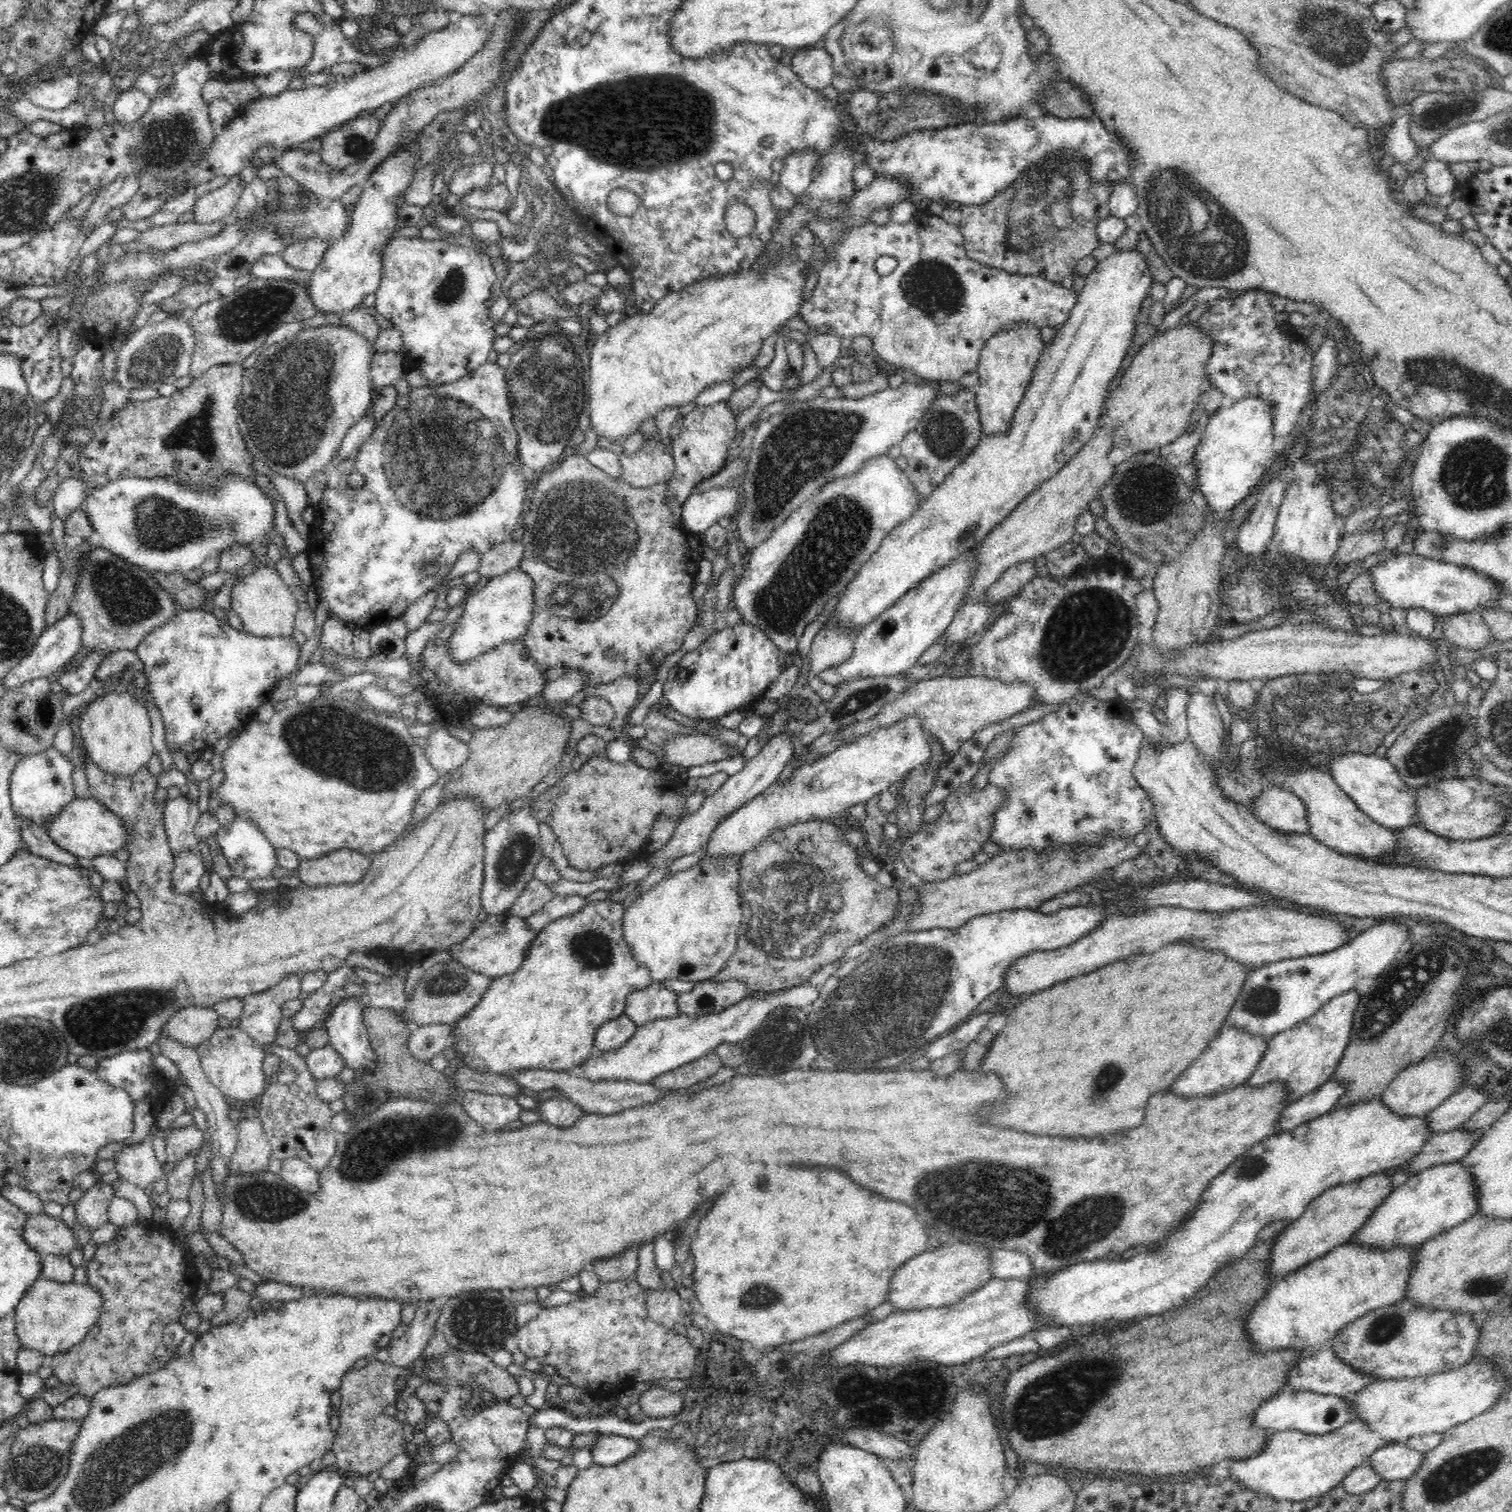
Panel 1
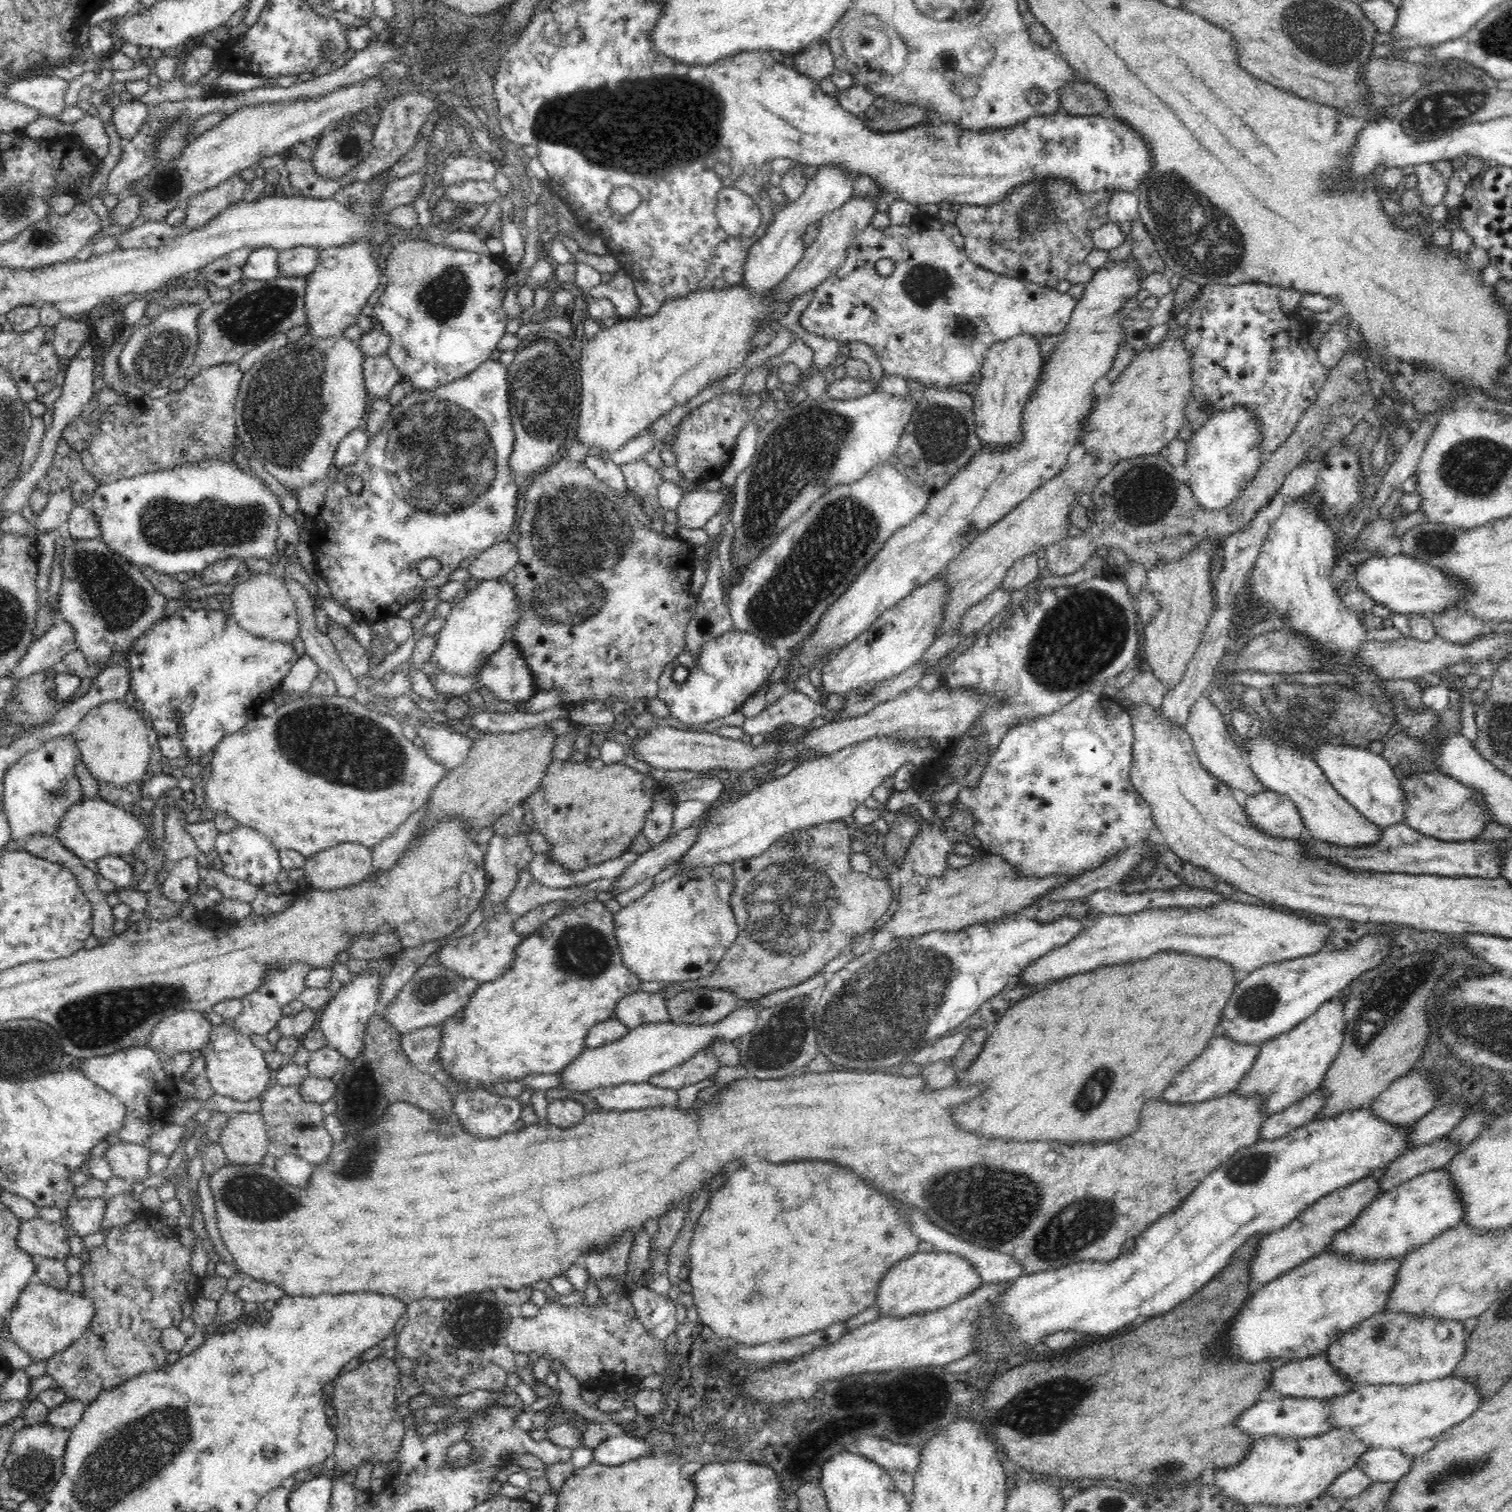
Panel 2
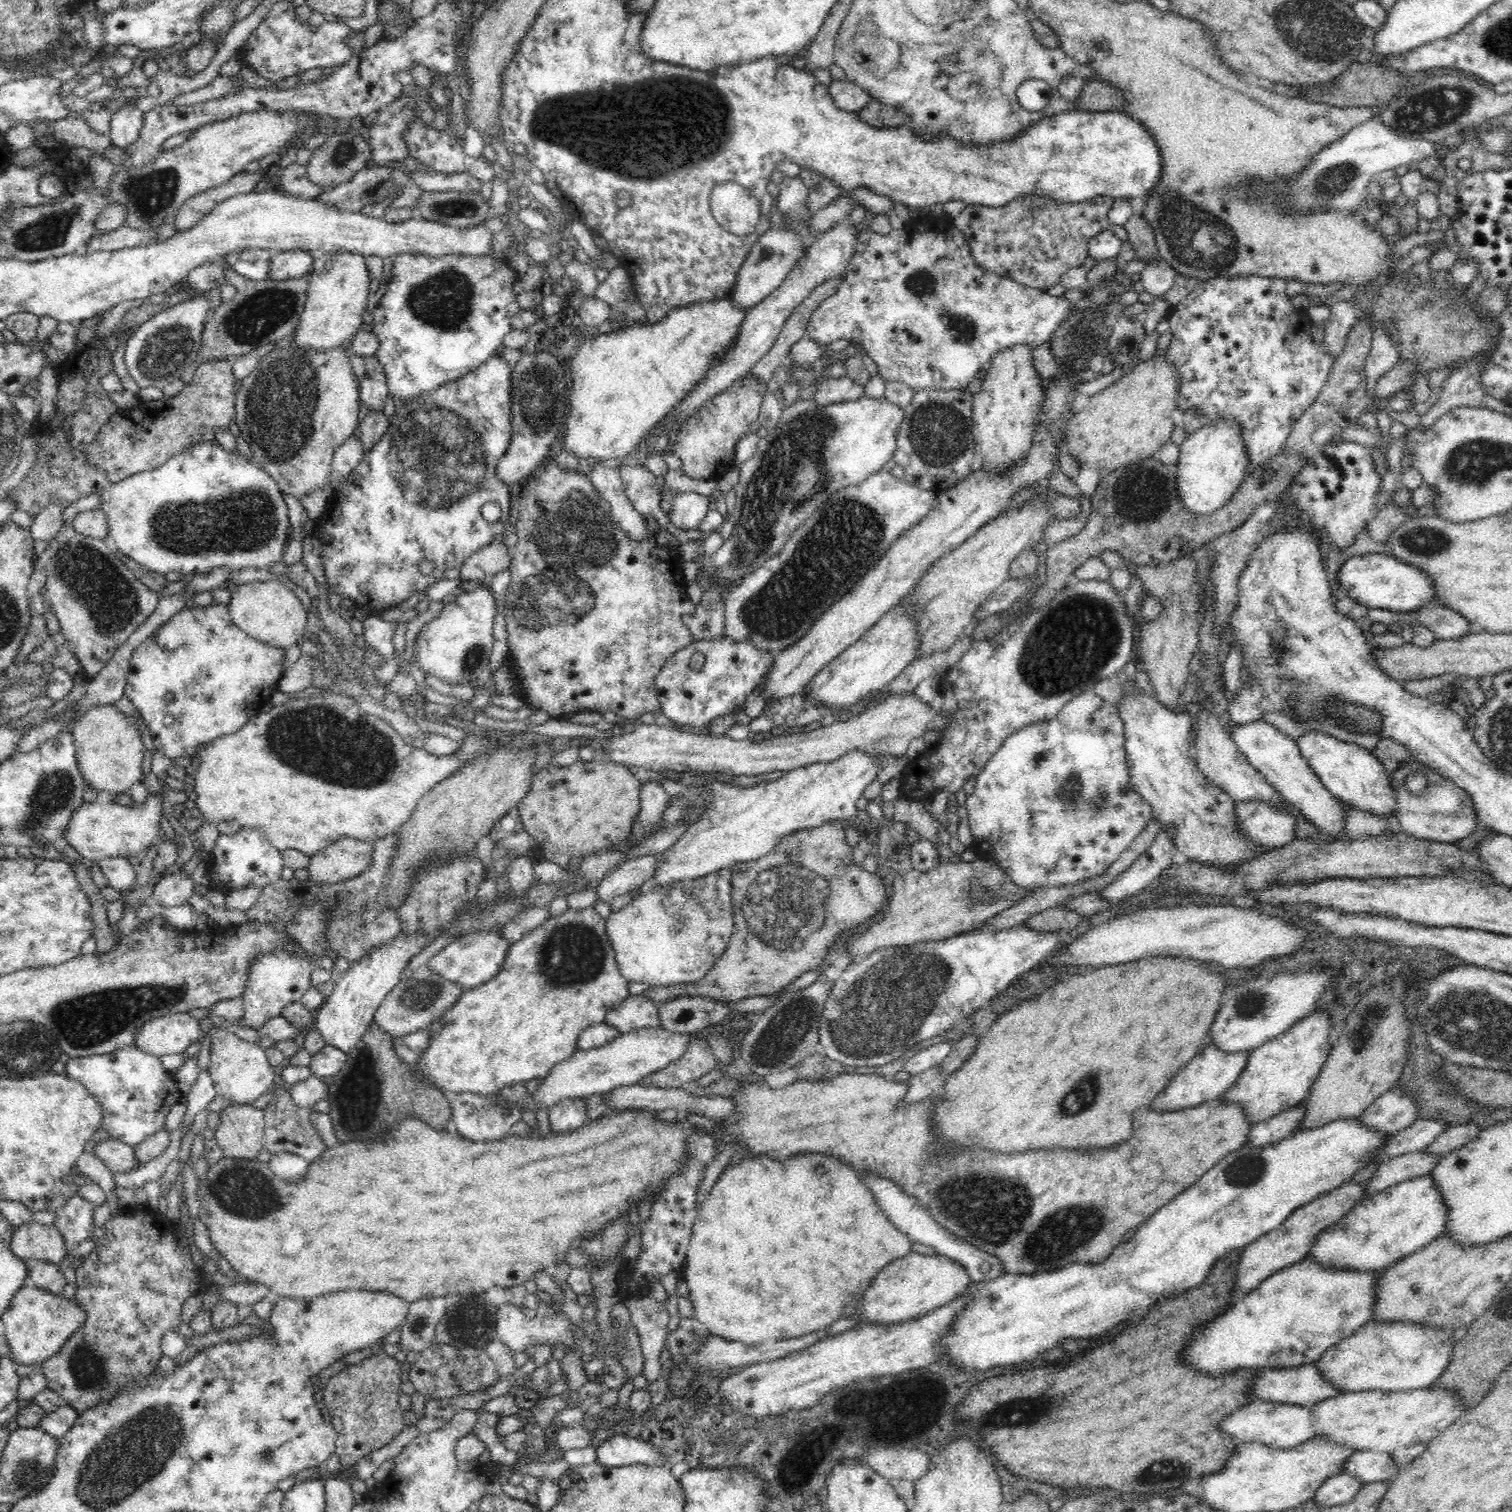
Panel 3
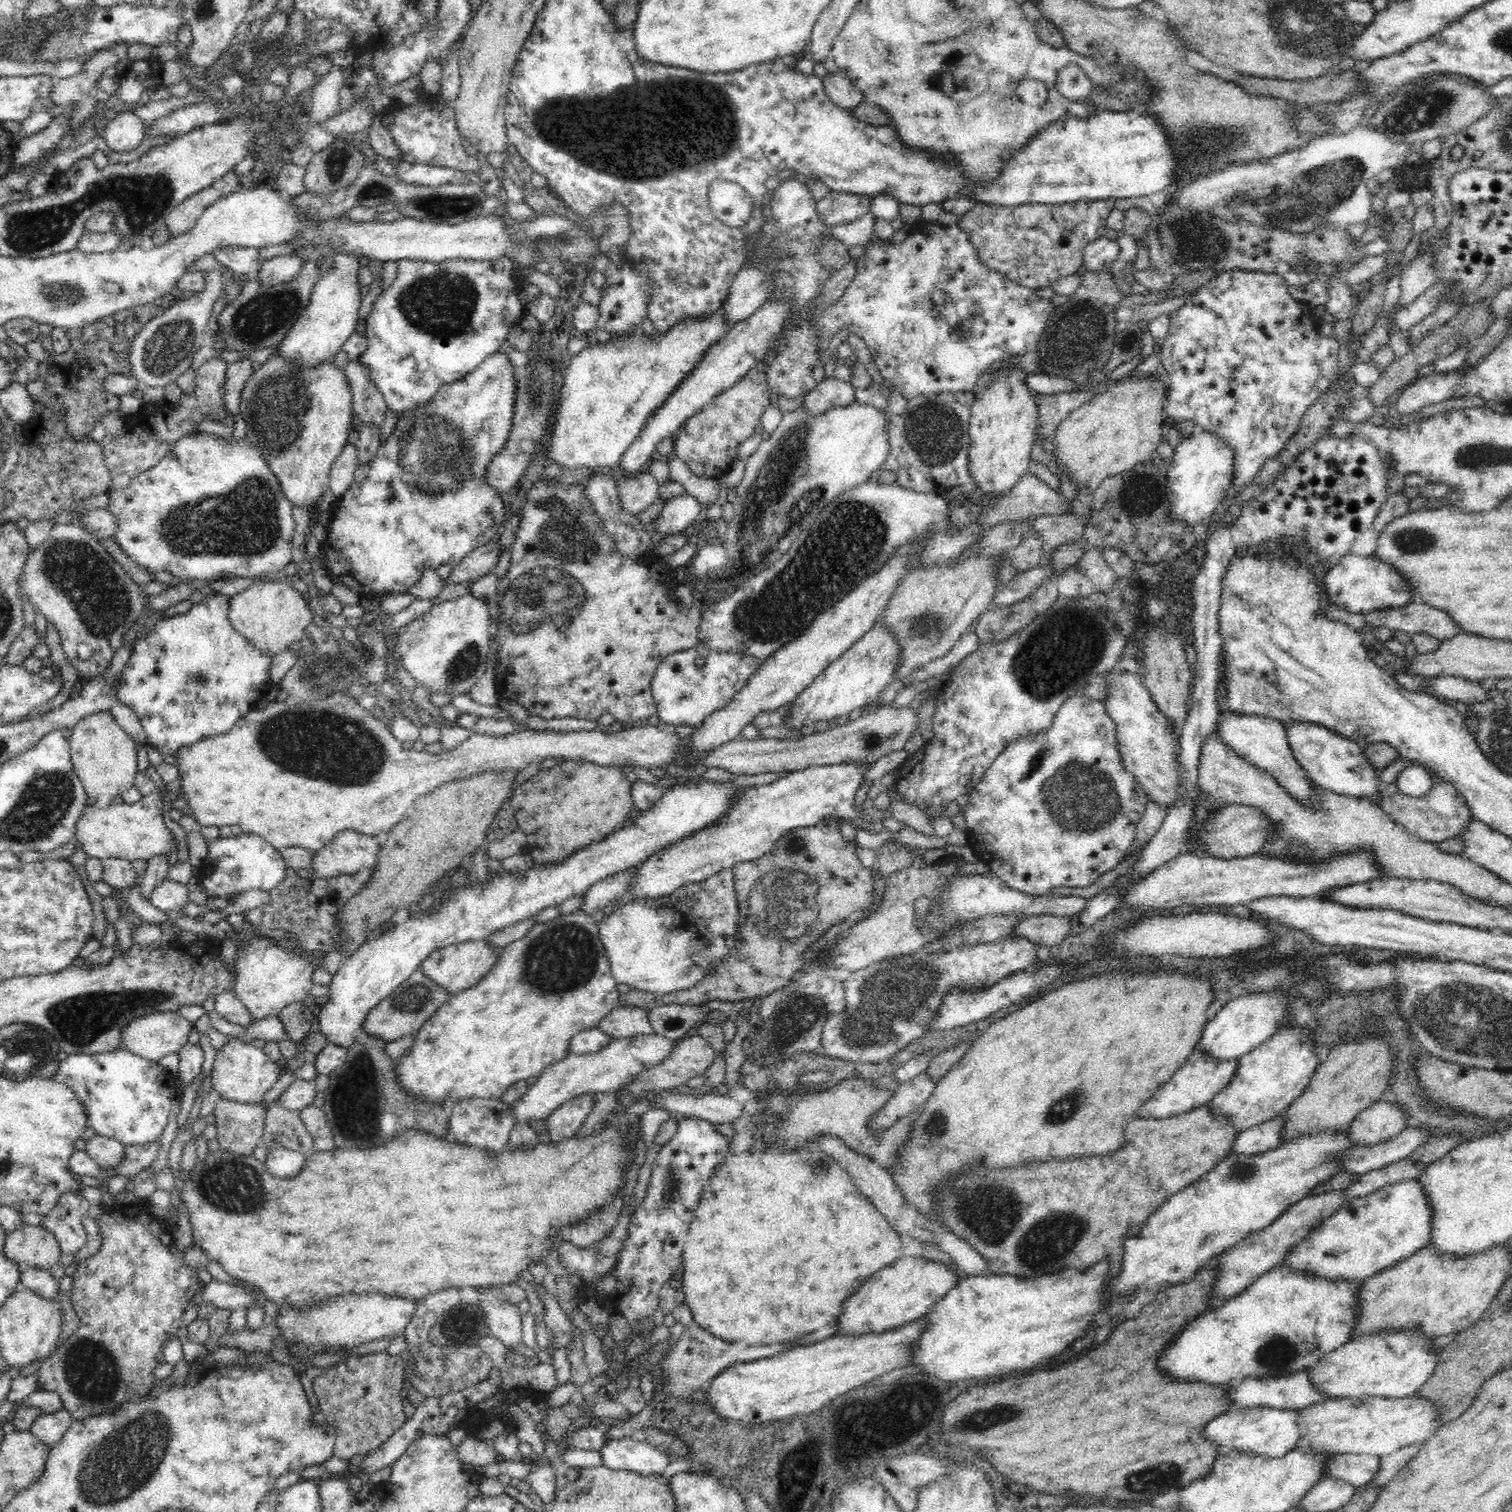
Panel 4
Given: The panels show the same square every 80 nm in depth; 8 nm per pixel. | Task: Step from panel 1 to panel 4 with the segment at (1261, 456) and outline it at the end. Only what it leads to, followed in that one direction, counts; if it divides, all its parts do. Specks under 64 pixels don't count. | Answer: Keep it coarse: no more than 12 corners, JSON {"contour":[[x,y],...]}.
{"contour":[[1196,432],[1166,473],[1170,518],[1192,527],[1231,487],[1233,450]]}

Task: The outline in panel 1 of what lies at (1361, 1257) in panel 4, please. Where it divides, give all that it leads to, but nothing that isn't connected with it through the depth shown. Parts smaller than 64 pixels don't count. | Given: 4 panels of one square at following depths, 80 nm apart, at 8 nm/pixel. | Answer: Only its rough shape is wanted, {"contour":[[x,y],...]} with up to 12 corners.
{"contour":[[1457,1161],[1408,1176],[1348,1244],[1418,1248],[1478,1212]]}

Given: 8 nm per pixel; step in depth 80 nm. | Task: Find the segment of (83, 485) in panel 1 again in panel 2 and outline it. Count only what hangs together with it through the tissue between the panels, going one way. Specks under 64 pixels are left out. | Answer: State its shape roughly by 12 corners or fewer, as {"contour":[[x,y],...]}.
{"contour":[[71,492],[50,497],[35,518],[36,535],[58,531],[76,506]]}

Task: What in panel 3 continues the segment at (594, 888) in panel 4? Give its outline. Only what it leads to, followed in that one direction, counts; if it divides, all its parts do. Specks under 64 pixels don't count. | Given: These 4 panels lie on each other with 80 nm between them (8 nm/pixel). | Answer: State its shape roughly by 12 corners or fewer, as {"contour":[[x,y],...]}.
{"contour":[[640,855],[610,872],[595,888],[600,902],[653,878],[664,855]]}

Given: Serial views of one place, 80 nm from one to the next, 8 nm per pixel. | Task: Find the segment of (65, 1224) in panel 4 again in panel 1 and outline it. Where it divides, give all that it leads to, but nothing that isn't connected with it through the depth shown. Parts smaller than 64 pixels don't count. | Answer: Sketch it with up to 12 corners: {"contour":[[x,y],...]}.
{"contour":[[95,1184],[75,1202],[76,1221],[92,1231],[108,1222],[110,1184]]}

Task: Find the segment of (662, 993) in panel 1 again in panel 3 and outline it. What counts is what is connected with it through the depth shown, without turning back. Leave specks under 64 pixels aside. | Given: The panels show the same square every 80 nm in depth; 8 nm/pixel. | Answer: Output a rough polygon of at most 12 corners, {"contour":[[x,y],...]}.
{"contour":[[632,995],[605,1023],[622,1035],[660,1024],[659,1005]]}

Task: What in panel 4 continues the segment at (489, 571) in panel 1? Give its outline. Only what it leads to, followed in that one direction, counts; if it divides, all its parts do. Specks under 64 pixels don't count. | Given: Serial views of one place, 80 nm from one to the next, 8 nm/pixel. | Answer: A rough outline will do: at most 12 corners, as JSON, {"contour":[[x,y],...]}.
{"contour":[[499,543],[476,547],[452,567],[446,584],[466,584],[498,564]]}

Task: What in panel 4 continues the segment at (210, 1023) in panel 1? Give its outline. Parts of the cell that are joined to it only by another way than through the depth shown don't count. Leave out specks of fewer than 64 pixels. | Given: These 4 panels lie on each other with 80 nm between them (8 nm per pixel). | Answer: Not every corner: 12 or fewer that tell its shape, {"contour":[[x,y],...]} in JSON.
{"contour":[[154,1012],[121,1030],[119,1048],[158,1062],[188,1043],[180,1013]]}

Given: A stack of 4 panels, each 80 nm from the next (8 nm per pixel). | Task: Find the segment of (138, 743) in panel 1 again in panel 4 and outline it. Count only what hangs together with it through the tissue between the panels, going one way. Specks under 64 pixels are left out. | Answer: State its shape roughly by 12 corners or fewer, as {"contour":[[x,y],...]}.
{"contour":[[110,710],[72,730],[90,802],[134,787],[136,742]]}

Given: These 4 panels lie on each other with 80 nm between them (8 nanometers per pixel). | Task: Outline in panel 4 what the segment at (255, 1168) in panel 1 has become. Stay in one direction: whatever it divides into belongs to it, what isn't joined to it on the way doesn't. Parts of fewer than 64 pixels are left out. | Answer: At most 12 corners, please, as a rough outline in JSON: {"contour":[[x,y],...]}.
{"contour":[[220,1097],[213,1111],[219,1148],[252,1155],[266,1108]]}

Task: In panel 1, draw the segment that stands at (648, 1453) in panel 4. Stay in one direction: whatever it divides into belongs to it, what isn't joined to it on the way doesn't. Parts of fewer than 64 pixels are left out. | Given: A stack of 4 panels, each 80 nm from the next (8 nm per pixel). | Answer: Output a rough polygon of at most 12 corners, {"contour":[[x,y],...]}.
{"contour":[[601,1435],[590,1447],[596,1464],[612,1466],[641,1450],[639,1441]]}

